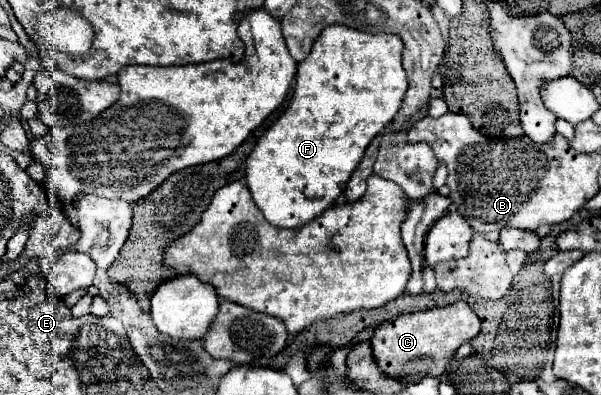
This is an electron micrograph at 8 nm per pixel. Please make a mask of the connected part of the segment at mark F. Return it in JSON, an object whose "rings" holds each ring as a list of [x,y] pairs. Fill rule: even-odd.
{"rings":[[[330,24],[328,28],[324,28],[324,32],[318,36],[318,40],[312,44],[310,54],[306,56],[304,62],[298,64],[298,74],[296,74],[296,86],[294,86],[294,94],[290,100],[290,106],[286,108],[286,112],[264,132],[264,136],[258,140],[258,144],[254,146],[252,154],[246,160],[246,184],[248,190],[256,202],[256,206],[262,210],[264,218],[278,228],[302,228],[306,224],[310,224],[314,218],[318,218],[320,214],[324,214],[324,210],[328,210],[330,206],[336,204],[336,198],[344,192],[346,182],[350,178],[350,174],[354,172],[354,168],[360,164],[364,150],[368,148],[368,144],[372,142],[372,138],[376,134],[380,134],[392,120],[392,116],[396,116],[396,112],[400,110],[400,98],[404,96],[408,88],[408,80],[406,74],[402,74],[402,40],[394,34],[368,34],[368,32],[360,32],[354,30],[350,26],[344,24]]]}

